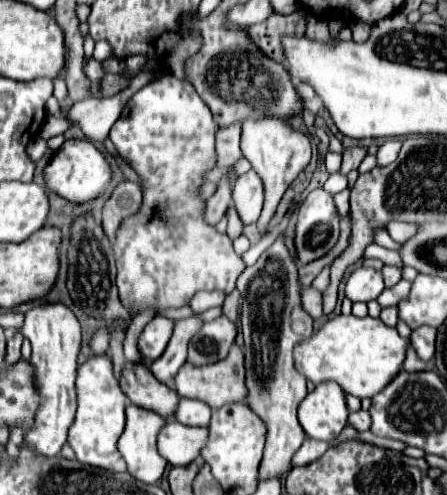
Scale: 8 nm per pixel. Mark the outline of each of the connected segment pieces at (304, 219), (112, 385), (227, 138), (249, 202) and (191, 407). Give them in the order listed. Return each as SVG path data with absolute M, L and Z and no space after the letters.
M314 189L298 207L296 223L296 251L300 265L320 259L338 241L340 235L340 215L334 199L328 191Z
M92 357L84 365L80 365L76 389L78 389L78 411L68 431L68 443L74 449L76 459L108 471L126 471L126 463L116 447L118 437L124 431L126 395L120 391L120 385L112 375L112 361L108 357Z
M234 123L234 125L226 127L226 129L218 129L218 135L216 135L218 167L226 169L228 165L234 165L242 157L240 131L242 131L240 123Z
M254 169L244 173L234 189L232 189L232 205L240 215L240 221L244 225L256 223L262 211L262 201L264 201L264 187L260 177L256 175Z
M180 397L180 407L176 407L174 419L178 423L184 423L184 425L206 427L210 423L210 415L212 415L212 409L206 403Z

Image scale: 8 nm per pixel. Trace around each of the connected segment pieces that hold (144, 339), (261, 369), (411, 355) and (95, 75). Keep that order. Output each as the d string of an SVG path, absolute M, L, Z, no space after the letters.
M156 315L142 331L140 339L138 339L138 349L140 353L154 361L158 359L162 353L164 353L164 347L168 345L168 339L172 337L172 327L174 327L174 321L172 319L166 319L162 315Z
M284 233L266 249L260 259L238 277L242 297L242 333L246 357L246 387L250 409L266 423L268 439L260 463L260 479L284 477L292 469L292 457L304 441L296 409L306 397L306 379L296 371L294 347L312 335L312 317L300 307L300 275L284 245Z
M408 349L408 357L404 361L404 369L406 371L424 371L424 369L430 369L430 363L424 363L414 349Z
M86 57L86 63L84 63L84 71L88 75L88 79L92 81L92 95L94 97L100 97L98 93L98 81L104 77L104 71L102 71L102 65L94 59L94 57Z

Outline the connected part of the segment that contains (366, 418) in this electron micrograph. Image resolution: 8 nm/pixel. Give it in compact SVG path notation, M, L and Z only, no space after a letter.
M356 411L356 413L350 413L350 425L354 425L358 431L368 431L370 429L370 413L368 411Z

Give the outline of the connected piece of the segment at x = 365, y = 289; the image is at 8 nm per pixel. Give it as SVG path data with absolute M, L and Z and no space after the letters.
M358 267L348 283L346 283L346 297L352 301L374 301L384 291L382 275L368 267Z

